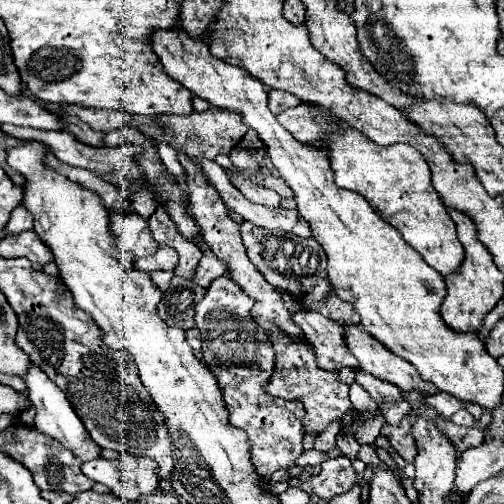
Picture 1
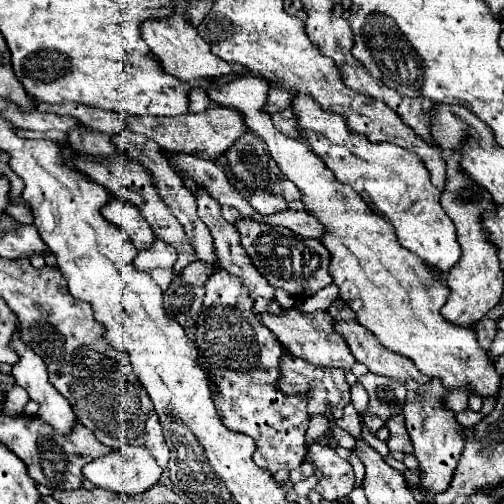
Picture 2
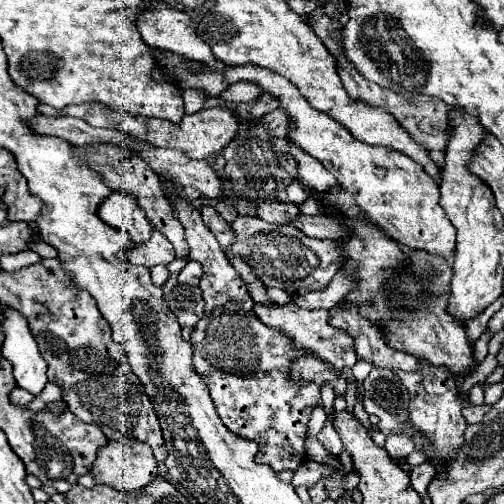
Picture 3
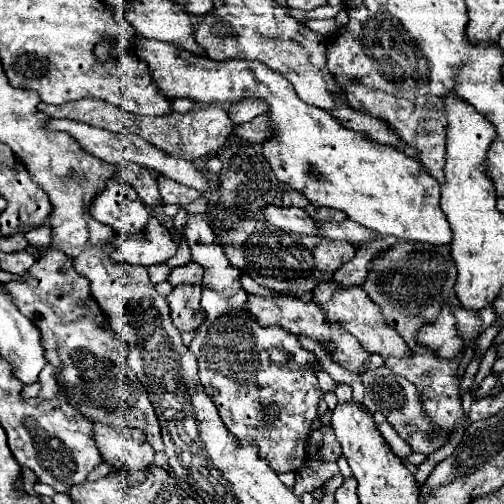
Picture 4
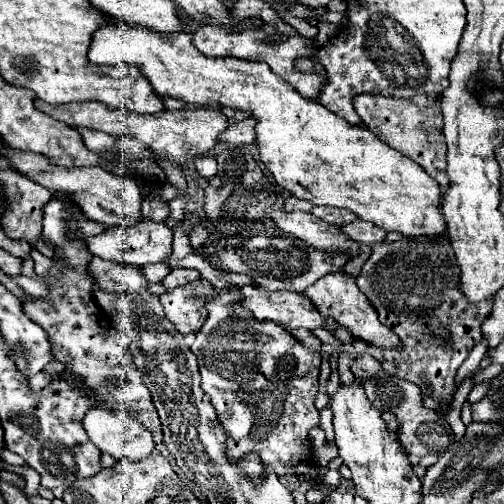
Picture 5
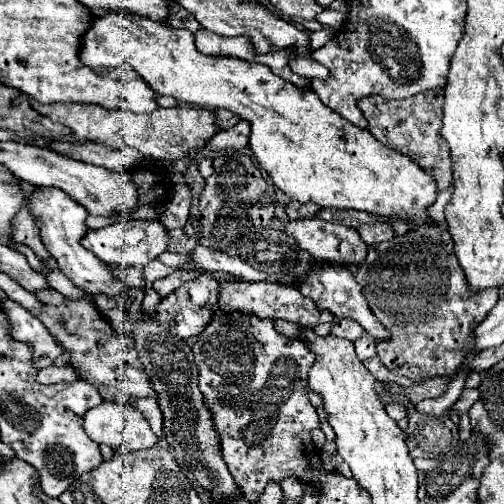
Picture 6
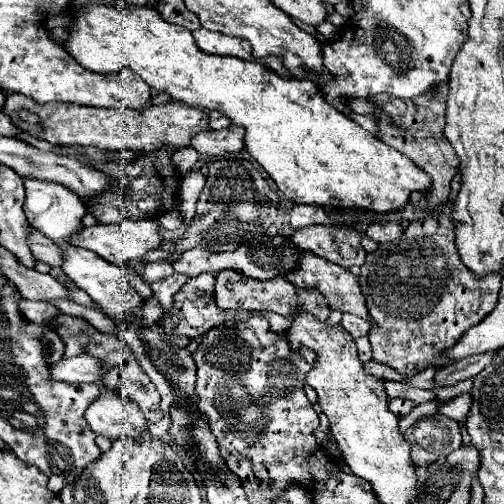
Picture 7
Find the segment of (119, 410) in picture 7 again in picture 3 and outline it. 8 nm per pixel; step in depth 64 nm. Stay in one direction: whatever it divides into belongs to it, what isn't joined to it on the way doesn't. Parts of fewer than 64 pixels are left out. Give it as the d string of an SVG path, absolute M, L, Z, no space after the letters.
M132 438L106 440L106 444L100 448L94 468L90 472L96 474L98 484L110 484L114 488L120 488L122 492L132 492L132 490L144 488L158 476L156 458L152 454L152 448L148 444L144 444L140 440L132 440Z

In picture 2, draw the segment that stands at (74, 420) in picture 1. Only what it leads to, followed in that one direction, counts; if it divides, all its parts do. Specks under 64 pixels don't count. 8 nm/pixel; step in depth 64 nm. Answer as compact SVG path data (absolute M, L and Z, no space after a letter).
M16 326L16 332L12 334L12 344L10 344L10 348L12 348L12 350L16 352L16 356L18 356L18 362L16 362L14 368L12 368L12 376L16 378L16 384L22 386L22 388L28 392L28 396L40 404L38 416L40 416L42 420L46 420L50 426L54 426L58 432L66 434L66 432L70 430L70 426L72 426L72 422L74 422L76 416L74 416L70 404L68 404L68 400L48 382L48 374L46 374L46 364L44 364L44 360L40 360L40 356L36 356L36 352L30 348L30 344L26 344L26 346L22 344L20 326Z

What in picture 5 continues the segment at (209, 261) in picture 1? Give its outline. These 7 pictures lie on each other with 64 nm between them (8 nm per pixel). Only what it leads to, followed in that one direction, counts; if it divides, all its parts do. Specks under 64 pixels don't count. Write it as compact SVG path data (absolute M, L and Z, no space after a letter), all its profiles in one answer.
M174 268L164 280L162 280L162 286L166 290L172 290L176 286L182 286L182 284L190 284L194 280L200 278L200 272L198 270L190 270L190 268Z

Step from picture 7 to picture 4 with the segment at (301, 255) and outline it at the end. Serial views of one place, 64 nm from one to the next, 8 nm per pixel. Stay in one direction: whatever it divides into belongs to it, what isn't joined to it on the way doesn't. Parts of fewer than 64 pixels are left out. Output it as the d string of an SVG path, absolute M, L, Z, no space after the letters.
M326 280L324 284L316 284L316 288L312 290L312 300L316 304L320 304L320 308L326 310L326 318L330 322L338 322L346 332L350 332L352 336L358 338L358 342L362 344L364 350L368 350L370 354L378 352L384 358L388 356L410 356L410 350L406 346L406 342L398 336L396 330L392 330L386 320L382 318L380 308L376 308L376 304L366 296L366 292L360 286L350 286L350 288L342 288L338 282L334 280Z

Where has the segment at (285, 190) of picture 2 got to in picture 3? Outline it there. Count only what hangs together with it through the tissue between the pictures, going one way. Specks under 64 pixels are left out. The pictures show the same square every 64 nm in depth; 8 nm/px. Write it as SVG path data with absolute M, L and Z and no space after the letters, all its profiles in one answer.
M290 182L288 188L286 188L286 198L288 198L288 202L294 202L298 206L298 204L302 204L308 198L308 194L298 184Z

